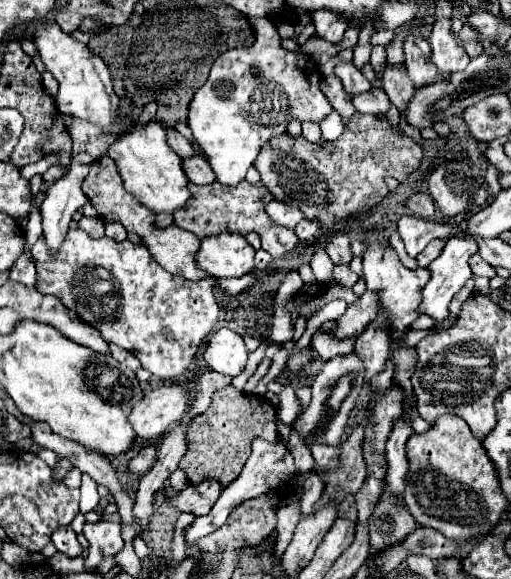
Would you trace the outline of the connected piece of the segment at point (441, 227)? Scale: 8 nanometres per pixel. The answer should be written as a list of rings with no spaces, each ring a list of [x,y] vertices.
[[[403,216],[397,224],[399,224],[399,236],[411,258],[415,258],[435,238],[461,234],[459,228],[453,228],[445,222],[431,222],[431,220],[421,220],[413,216]]]

